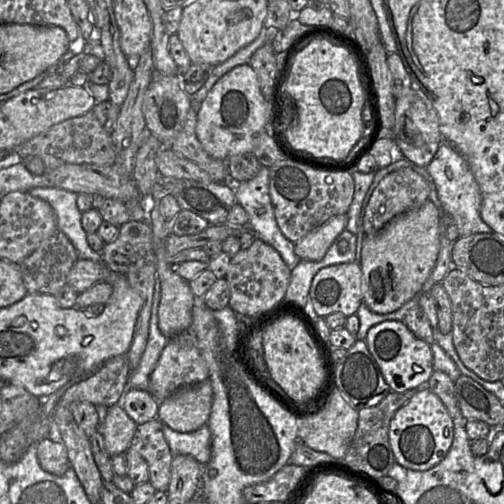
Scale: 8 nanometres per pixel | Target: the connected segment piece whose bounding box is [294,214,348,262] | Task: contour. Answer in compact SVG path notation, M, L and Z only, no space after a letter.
M336 215L294 244L301 260L318 262L324 258L333 241L346 229L348 215Z

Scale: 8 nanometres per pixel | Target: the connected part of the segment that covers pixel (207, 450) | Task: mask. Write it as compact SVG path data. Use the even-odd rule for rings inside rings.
M163 424L163 433L173 456L190 455L199 463L206 465L211 457L211 432L207 424L189 433L174 431Z

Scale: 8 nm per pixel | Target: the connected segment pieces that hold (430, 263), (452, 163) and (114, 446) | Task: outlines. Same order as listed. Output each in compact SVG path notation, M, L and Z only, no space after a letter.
M431 200L419 208L395 216L381 230L367 235L362 242L363 302L377 314L400 309L422 288L433 271L440 251L440 213Z
M443 141L426 169L434 180L442 207L453 216L460 237L493 232L481 218L482 198L474 175L464 157L451 144Z
M121 404L109 407L101 432L111 457L124 454L129 449L136 427L137 424L127 415Z

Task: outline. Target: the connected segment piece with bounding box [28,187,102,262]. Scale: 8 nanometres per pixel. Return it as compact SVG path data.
M36 187L28 193L51 205L58 229L70 239L79 259L102 261L101 253L91 249L87 242L88 233L82 227L82 212L77 207L77 193L55 187Z

